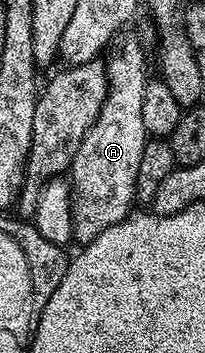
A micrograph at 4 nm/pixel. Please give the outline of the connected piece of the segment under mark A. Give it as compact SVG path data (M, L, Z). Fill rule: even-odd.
M122 40L115 45L116 53L106 60L106 102L94 126L90 126L86 138L81 142L70 169L72 234L77 241L80 239L81 245L98 238L102 230L110 230L110 226L127 220L136 200L138 162L142 162L142 150L146 143L142 126L142 98L146 83L144 48L136 40Z

